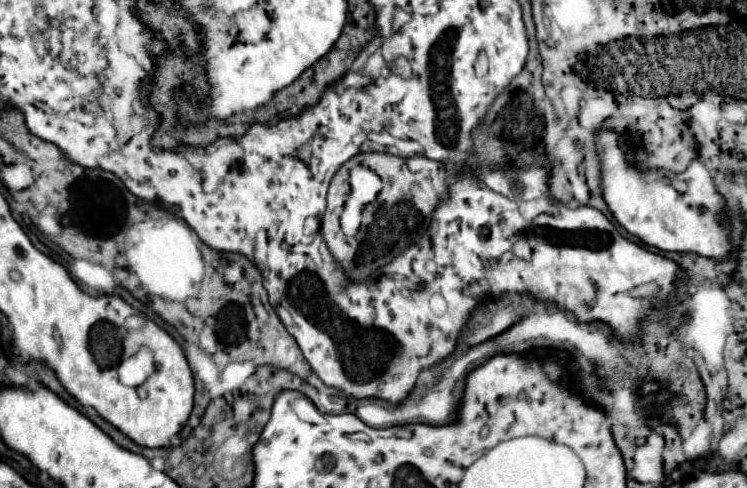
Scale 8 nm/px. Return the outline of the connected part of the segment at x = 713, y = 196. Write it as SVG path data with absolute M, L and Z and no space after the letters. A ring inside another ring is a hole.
M599 128L597 130L597 150L599 150L599 158L601 158L601 190L603 190L603 200L605 200L605 204L607 204L607 208L609 208L609 212L613 214L613 218L629 232L629 234L633 234L633 236L637 236L639 240L643 240L645 244L649 244L649 246L655 246L655 248L659 248L659 250L669 250L669 252L695 252L695 254L699 254L699 256L707 256L707 258L727 258L729 256L729 250L731 250L731 244L729 244L729 238L727 238L727 228L721 224L721 220L719 220L719 224L717 224L717 214L721 214L723 212L723 206L725 206L725 202L723 202L723 198L721 198L721 194L717 194L717 190L715 190L715 184L713 184L713 178L711 178L711 174L707 172L707 168L695 158L691 164L689 164L689 168L685 170L685 172L681 172L681 174L669 174L667 170L645 170L645 172L639 172L633 164L629 164L627 162L627 158L625 158L625 152L621 150L621 144L619 144L619 136L617 136L617 132L613 130L613 128Z

